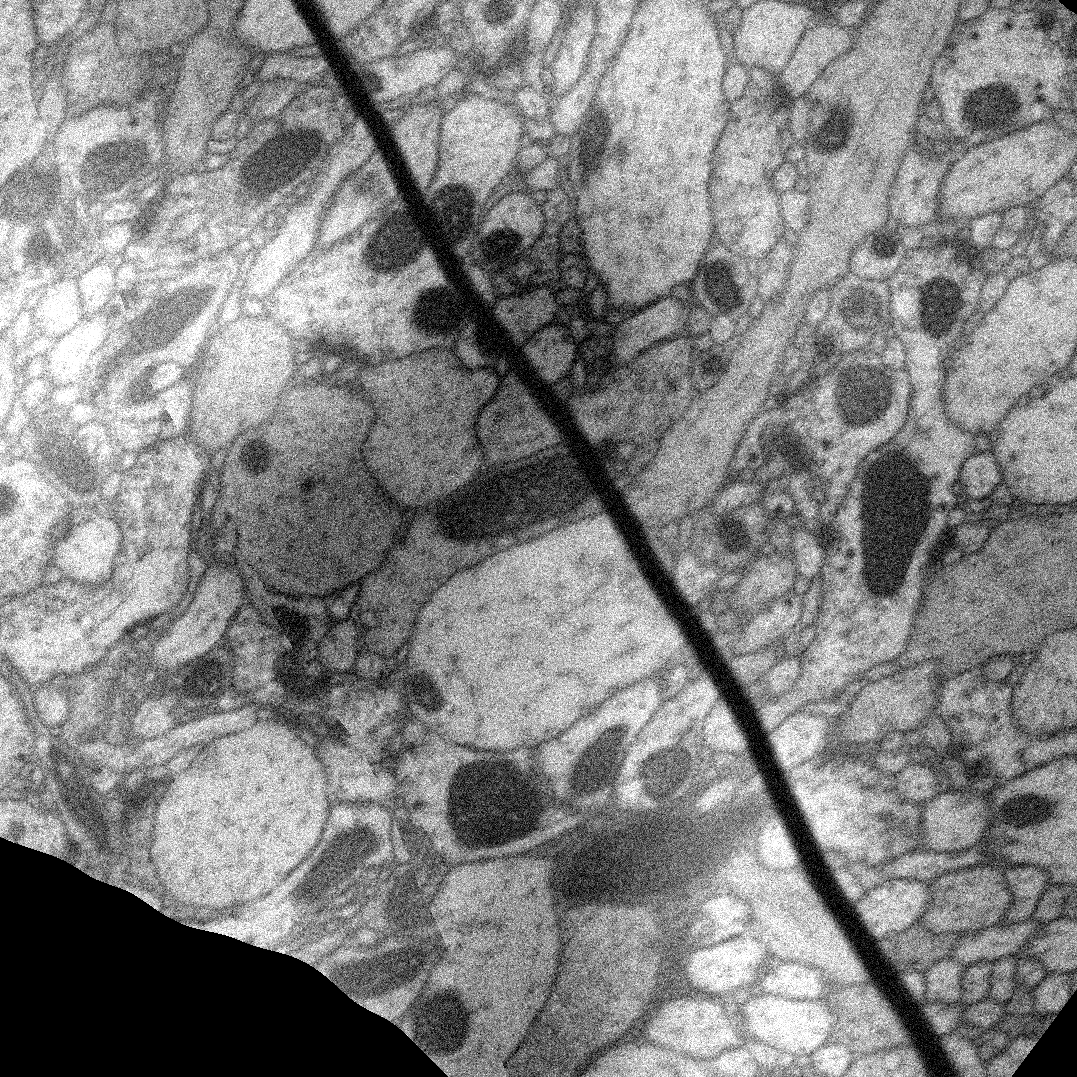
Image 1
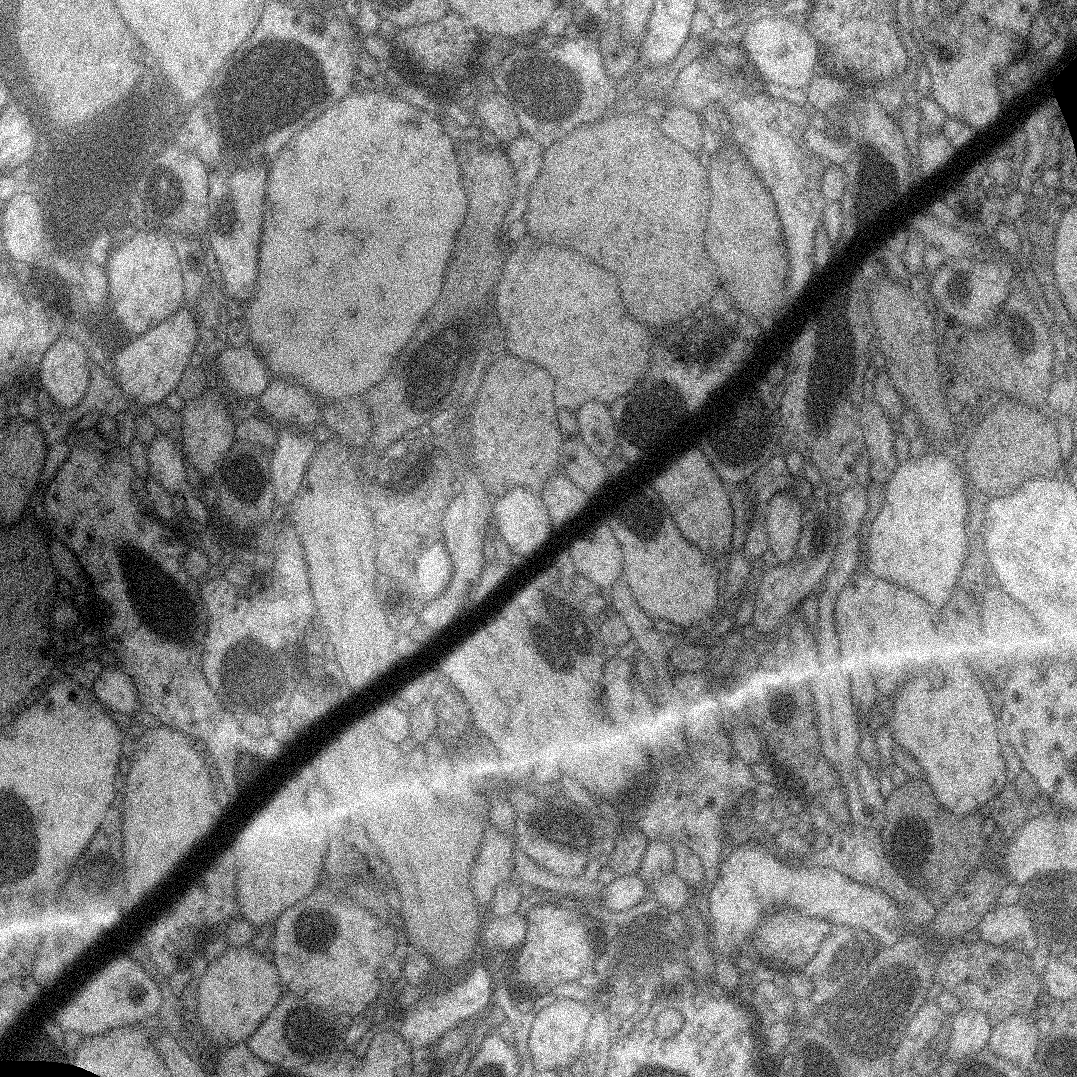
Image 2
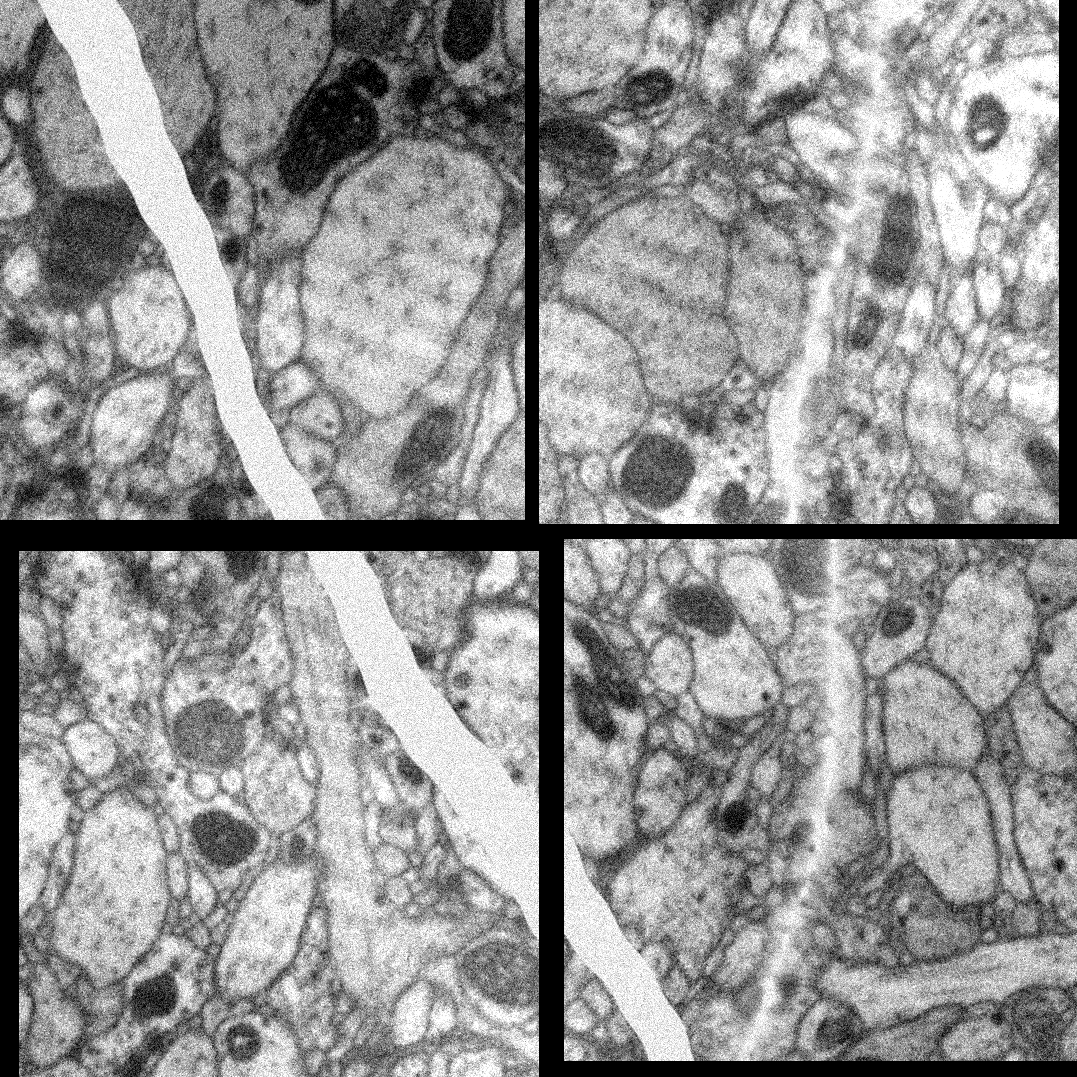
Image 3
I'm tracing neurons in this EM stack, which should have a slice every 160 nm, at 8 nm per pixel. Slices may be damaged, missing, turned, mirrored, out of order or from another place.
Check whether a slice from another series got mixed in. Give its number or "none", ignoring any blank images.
none

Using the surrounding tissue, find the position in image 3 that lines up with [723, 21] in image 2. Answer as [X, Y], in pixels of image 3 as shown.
[784, 114]

